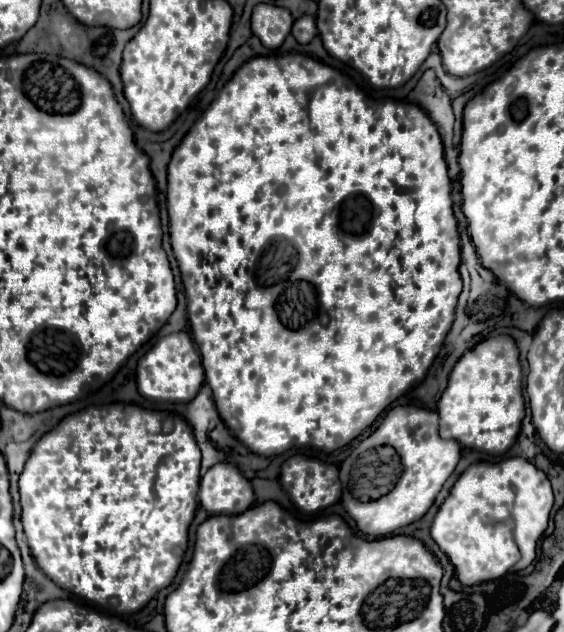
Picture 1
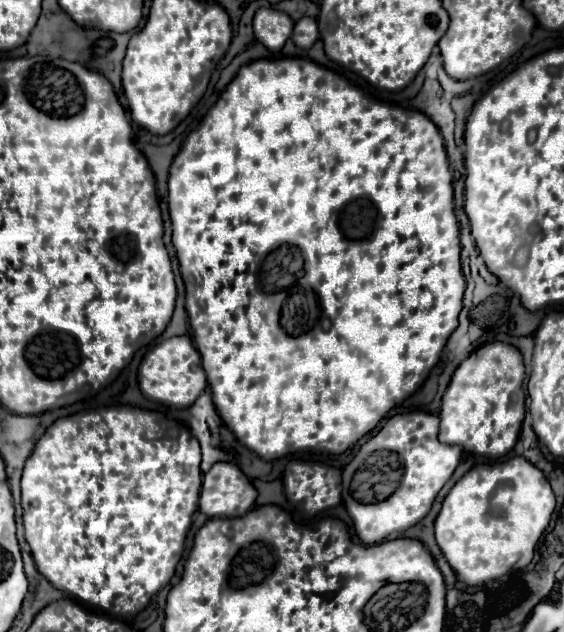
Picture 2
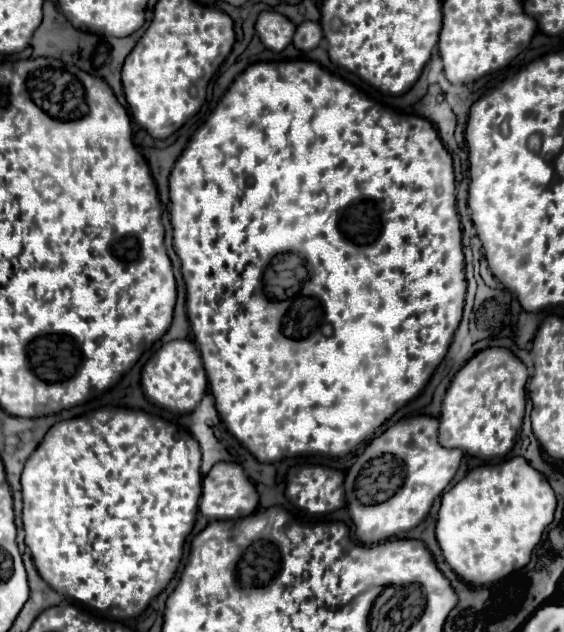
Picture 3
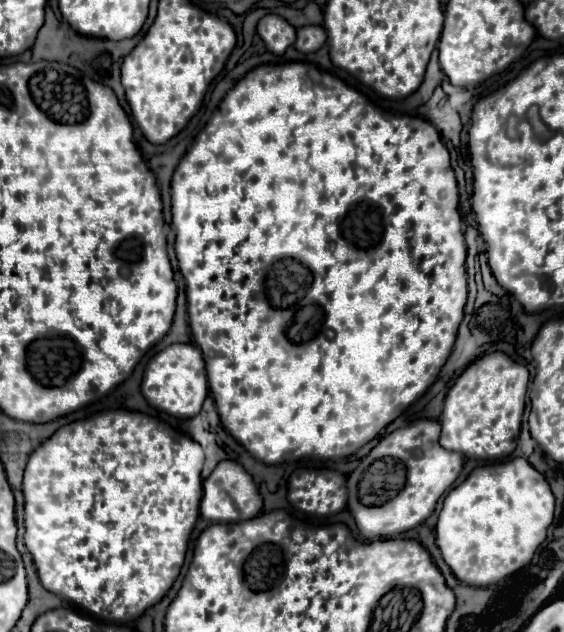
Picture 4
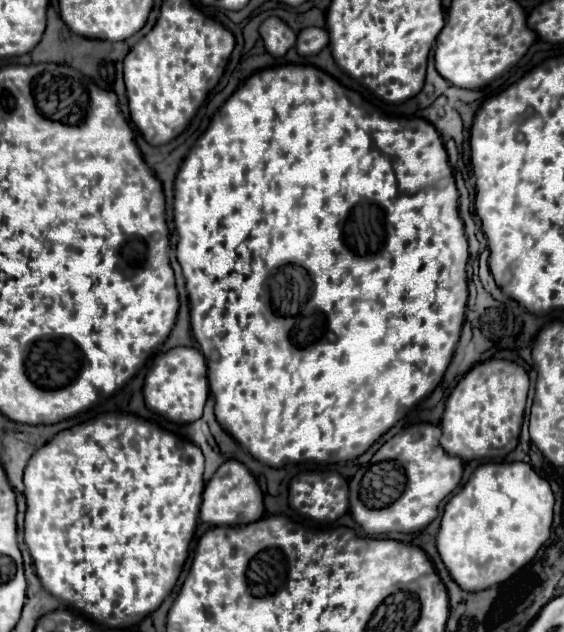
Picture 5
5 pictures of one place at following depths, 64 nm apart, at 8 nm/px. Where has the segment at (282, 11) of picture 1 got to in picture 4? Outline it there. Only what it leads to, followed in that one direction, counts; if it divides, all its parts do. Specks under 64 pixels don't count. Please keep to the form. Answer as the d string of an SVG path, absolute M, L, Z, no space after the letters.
M266 14L258 22L258 34L262 36L262 40L266 42L266 48L272 54L284 54L286 48L292 46L296 40L294 28L276 14Z

